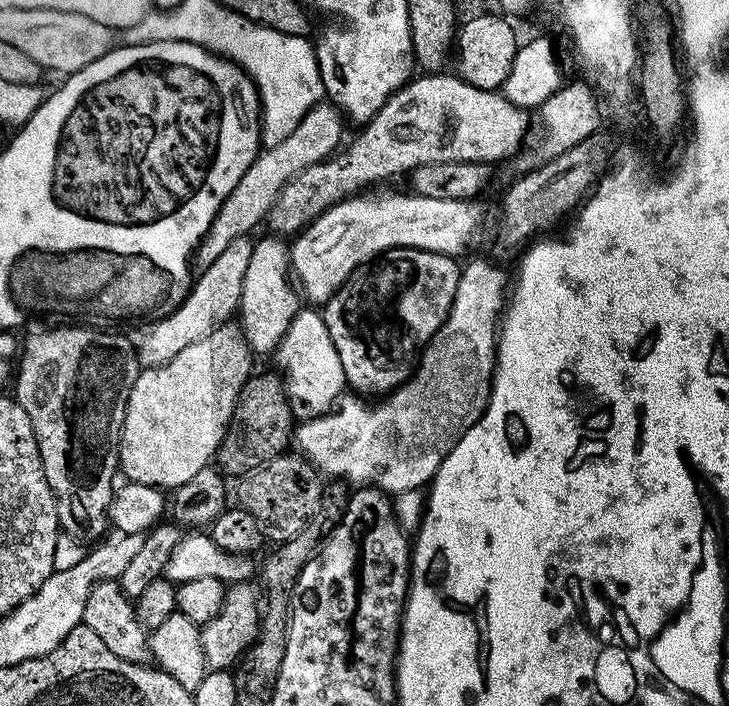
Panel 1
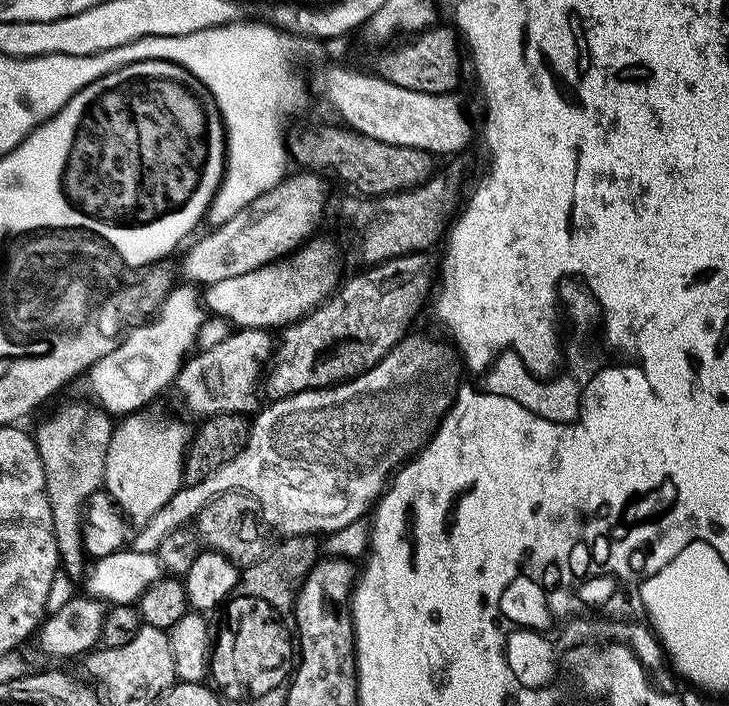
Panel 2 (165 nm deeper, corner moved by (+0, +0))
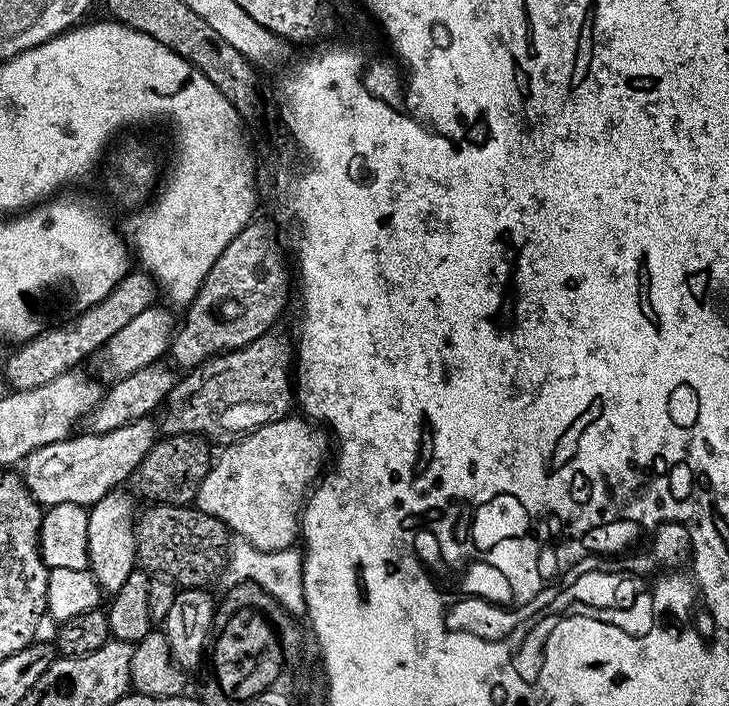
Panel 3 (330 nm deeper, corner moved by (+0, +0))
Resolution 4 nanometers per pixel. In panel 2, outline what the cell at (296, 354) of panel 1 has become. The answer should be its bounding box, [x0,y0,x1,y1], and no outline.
[174,328,274,418]

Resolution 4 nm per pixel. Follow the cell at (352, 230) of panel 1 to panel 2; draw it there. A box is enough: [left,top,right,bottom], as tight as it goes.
[202,241,338,330]

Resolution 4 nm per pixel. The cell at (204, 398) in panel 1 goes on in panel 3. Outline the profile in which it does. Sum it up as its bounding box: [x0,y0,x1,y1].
[88,490,138,594]

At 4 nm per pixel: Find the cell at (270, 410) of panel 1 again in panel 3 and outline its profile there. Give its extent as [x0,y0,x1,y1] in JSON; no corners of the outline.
[130,436,214,505]

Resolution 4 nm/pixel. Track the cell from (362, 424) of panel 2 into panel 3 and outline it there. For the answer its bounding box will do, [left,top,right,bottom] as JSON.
[196,416,330,552]

